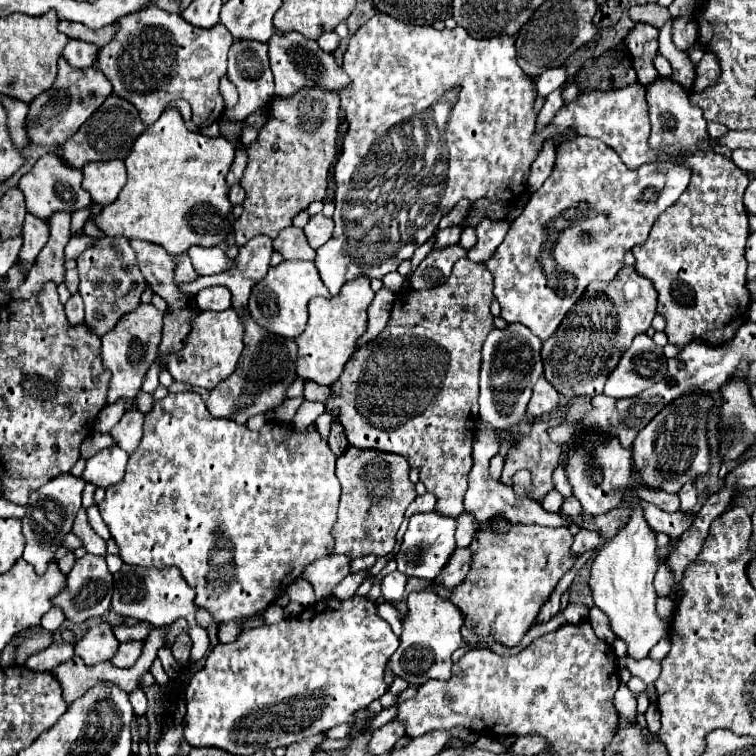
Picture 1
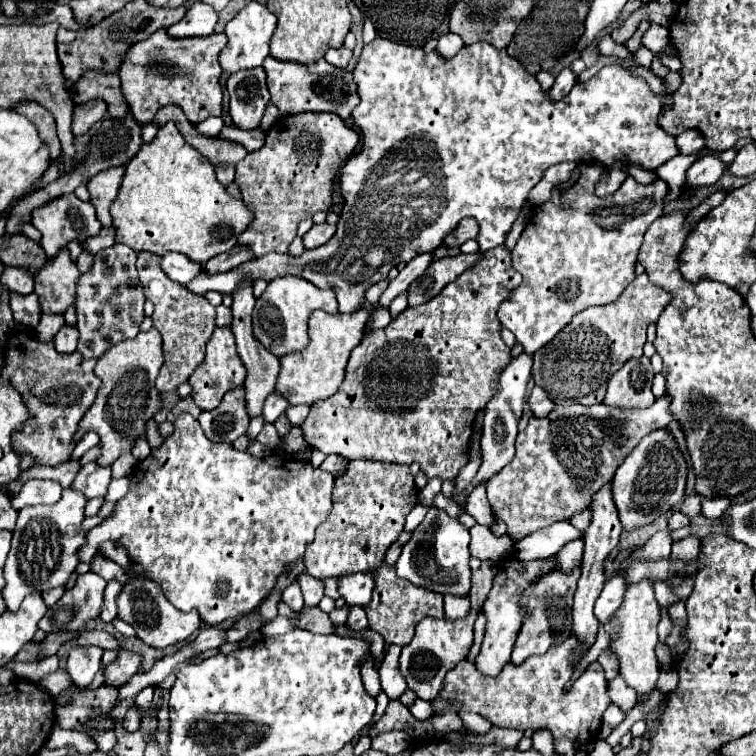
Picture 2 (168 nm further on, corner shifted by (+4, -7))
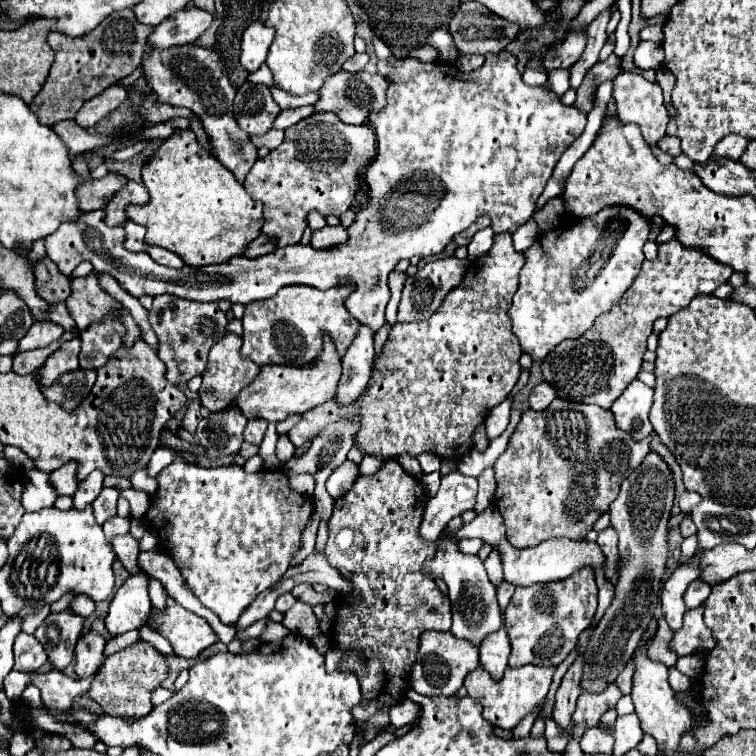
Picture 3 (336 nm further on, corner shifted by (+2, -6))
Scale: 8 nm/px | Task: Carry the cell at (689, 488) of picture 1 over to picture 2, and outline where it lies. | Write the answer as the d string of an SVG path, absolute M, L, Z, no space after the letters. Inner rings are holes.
M697 495L685 497L685 501L681 503L679 511L681 511L683 515L687 515L687 517L695 517L695 515L699 515L699 513L701 513L701 497L697 497Z

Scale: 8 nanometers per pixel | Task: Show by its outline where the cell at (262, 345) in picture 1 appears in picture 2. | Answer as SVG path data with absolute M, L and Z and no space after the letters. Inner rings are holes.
M229 391L217 409L203 411L197 421L211 443L233 443L237 437L245 435L249 425L249 415L245 411L245 391Z

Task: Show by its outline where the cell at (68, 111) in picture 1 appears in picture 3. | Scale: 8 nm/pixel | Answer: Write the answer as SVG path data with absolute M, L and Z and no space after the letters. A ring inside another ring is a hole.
M111 86L107 88L107 92L101 92L99 96L87 100L81 108L81 112L77 112L75 122L81 128L91 128L95 126L99 120L103 120L105 116L109 116L123 100L127 98L125 88L121 86Z

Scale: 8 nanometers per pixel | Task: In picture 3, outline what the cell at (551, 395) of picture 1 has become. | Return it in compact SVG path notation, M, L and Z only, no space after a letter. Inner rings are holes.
M545 382L537 384L537 386L533 388L533 392L529 394L529 406L531 406L533 410L537 410L537 412L545 410L553 400L555 400L555 392L553 392L553 388L551 388L549 384L545 384Z

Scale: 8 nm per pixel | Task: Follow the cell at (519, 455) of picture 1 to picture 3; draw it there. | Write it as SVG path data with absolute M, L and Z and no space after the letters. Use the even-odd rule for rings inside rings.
M559 398L553 400L543 412L523 412L507 450L495 462L495 506L501 512L507 526L507 540L515 548L537 546L553 536L565 536L583 540L593 528L593 522L609 510L609 504L619 494L621 482L641 464L649 452L651 434L643 440L635 440L615 424L611 410L589 404L571 404Z

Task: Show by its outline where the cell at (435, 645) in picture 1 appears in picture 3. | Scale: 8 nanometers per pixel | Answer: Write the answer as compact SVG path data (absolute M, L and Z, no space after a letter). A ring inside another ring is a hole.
M423 632L417 650L417 660L409 672L409 684L417 694L453 696L463 686L465 674L477 666L479 666L479 652L469 640L457 638L451 632Z

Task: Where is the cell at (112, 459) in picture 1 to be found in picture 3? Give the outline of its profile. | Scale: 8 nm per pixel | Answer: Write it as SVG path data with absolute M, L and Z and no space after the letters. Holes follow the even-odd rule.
M93 470L85 480L81 480L79 488L77 488L75 496L73 496L73 506L75 508L85 508L87 504L91 504L99 496L99 492L103 488L103 478L105 478L103 472Z

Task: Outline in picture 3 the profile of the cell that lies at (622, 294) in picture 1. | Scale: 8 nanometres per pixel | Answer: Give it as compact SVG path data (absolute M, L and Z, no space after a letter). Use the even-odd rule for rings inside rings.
M679 240L663 242L657 258L643 262L629 292L625 292L625 296L607 314L601 314L579 338L557 344L541 360L543 380L551 384L561 400L611 408L641 370L645 340L651 334L653 322L661 316L673 316L683 310L697 294L713 294L713 290L723 286L731 274L733 268L719 264L701 248L689 248Z

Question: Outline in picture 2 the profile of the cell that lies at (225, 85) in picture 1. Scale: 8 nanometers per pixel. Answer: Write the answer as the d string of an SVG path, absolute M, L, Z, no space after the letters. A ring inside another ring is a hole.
M251 1L233 21L227 23L225 27L225 35L229 37L227 47L223 49L219 61L223 65L225 73L233 73L233 71L243 71L243 69L255 69L263 65L263 59L269 55L269 41L271 35L277 27L277 17L261 3Z

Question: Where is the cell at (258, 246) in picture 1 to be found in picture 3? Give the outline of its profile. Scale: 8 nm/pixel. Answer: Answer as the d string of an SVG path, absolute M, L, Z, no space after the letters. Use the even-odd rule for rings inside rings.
M253 418L253 420L247 422L243 436L245 436L245 440L251 442L251 444L261 444L261 440L263 440L263 432L265 432L265 430L267 430L267 420Z

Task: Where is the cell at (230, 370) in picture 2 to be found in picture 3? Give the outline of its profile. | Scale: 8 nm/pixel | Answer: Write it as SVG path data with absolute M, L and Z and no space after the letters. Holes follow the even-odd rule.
M227 332L217 344L213 344L213 348L209 352L209 360L207 360L207 366L203 372L203 384L199 388L201 406L207 408L209 412L219 412L221 408L225 408L235 396L239 396L239 392L243 388L247 388L257 378L259 366L247 358L241 358L239 348L241 348L241 338Z

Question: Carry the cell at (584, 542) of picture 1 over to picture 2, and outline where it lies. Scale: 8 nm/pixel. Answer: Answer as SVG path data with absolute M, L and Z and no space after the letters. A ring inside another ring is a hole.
M575 569L571 575L563 573L547 573L543 579L535 581L527 593L521 597L521 607L525 609L523 625L519 629L519 637L513 647L511 663L519 665L531 655L543 655L549 647L559 645L559 641L567 639L571 635L571 605L573 605L573 593L579 579L579 569Z

